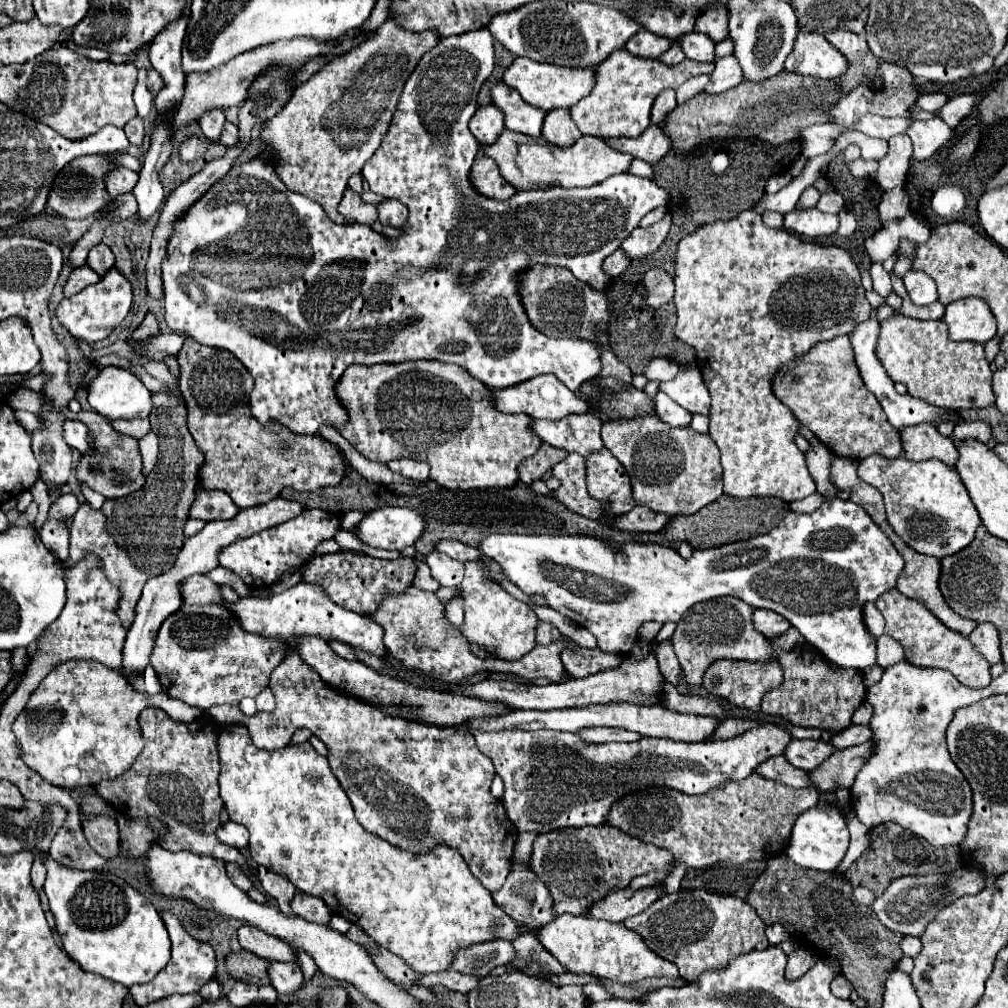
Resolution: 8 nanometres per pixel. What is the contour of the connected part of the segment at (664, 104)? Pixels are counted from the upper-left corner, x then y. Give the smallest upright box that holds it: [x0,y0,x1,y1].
[651,91,677,123]

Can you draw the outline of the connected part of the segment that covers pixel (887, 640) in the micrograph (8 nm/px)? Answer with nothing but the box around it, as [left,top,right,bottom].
[877,635,903,669]

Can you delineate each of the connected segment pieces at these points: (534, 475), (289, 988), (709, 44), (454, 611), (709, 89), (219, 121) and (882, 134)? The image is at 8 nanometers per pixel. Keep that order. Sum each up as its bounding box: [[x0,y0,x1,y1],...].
[[517,443,567,485],[269,963,303,995],[679,33,715,61],[445,599,463,629],[705,55,743,93],[199,109,225,141],[849,115,913,139]]

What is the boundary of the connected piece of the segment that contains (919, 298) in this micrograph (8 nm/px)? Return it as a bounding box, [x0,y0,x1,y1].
[903,271,937,305]

